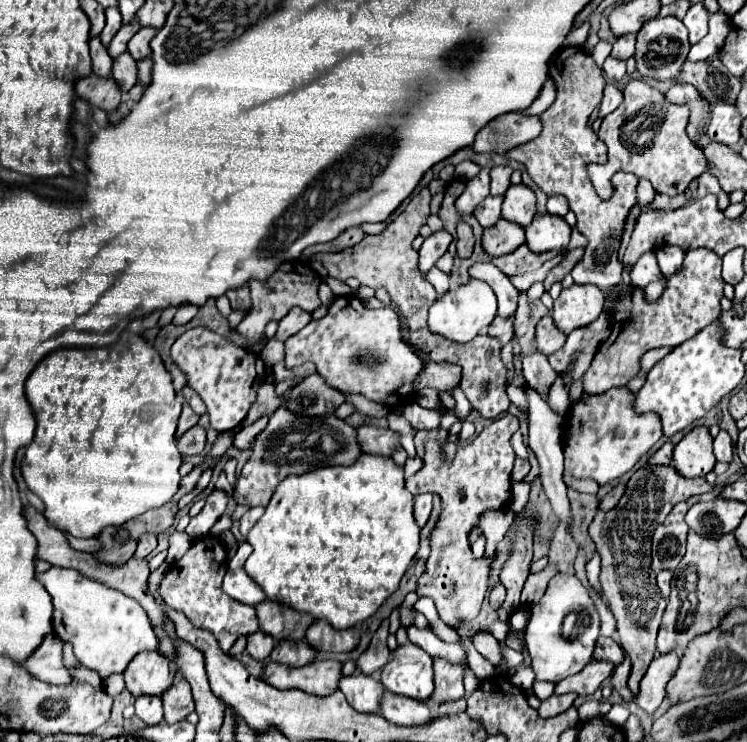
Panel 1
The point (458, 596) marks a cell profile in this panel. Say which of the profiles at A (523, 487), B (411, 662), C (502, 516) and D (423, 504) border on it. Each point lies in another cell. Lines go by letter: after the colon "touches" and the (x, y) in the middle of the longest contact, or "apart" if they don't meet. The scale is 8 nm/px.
A: touches (510, 493)
B: apart
C: touches (489, 510)
D: touches (423, 493)

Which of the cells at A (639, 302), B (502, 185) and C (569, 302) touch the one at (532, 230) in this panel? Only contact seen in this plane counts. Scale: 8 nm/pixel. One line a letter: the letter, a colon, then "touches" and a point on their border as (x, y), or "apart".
A: apart
B: apart
C: apart

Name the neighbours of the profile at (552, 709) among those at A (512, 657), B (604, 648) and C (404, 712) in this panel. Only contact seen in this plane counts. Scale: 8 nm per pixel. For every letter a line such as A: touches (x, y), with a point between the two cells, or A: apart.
A: apart
B: apart
C: apart

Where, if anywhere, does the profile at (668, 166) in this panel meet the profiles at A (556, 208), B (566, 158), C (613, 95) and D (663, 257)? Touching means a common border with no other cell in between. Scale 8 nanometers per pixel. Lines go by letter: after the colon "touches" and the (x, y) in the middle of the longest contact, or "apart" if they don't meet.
A: apart
B: touches (611, 183)
C: touches (617, 106)
D: apart

